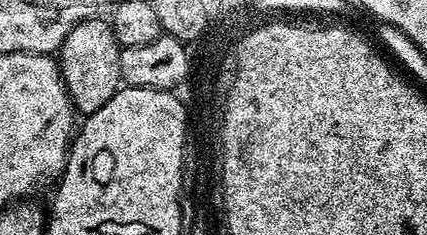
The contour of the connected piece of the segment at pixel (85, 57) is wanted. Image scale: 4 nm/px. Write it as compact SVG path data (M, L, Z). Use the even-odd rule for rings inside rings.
M103 18L85 20L77 24L69 36L65 36L63 47L57 51L57 61L67 95L71 97L71 102L80 115L97 112L101 104L105 104L121 89L123 73L119 59L120 49L110 21Z

